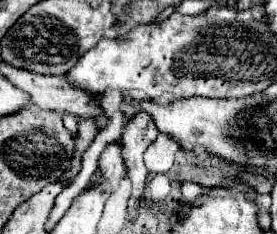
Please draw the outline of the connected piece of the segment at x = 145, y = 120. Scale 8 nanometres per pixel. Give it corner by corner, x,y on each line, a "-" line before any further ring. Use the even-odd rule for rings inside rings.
137,113
135,117
131,117
125,125
121,143
125,145
125,163
127,163
127,177
133,183
133,191
131,191
131,199
129,199
129,213
131,217
135,217
135,209
137,209
137,199
143,197
145,191
145,183
149,177
149,171
143,163
143,153
145,149
153,143
153,139
159,135
155,121
149,113

